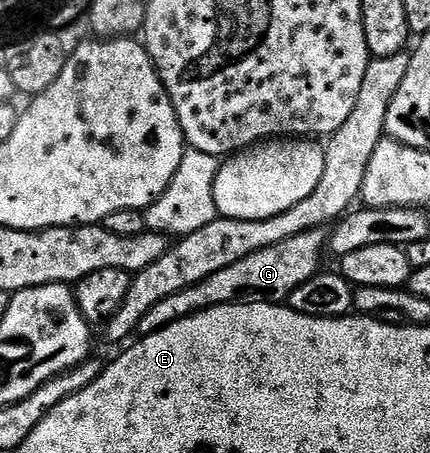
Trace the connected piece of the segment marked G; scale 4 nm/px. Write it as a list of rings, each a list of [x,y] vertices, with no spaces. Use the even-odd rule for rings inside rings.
[[[324,228],[307,230],[278,244],[270,244],[270,248],[258,248],[258,252],[242,256],[242,260],[214,272],[214,276],[206,276],[206,280],[198,280],[198,284],[190,284],[190,288],[182,288],[182,292],[166,296],[166,300],[158,300],[158,304],[154,304],[154,308],[150,308],[146,316],[142,316],[139,333],[153,334],[178,320],[215,306],[235,306],[237,302],[287,303],[290,292],[294,292],[298,284],[306,284],[306,280],[321,273],[320,257],[326,254],[329,237],[329,231]]]

